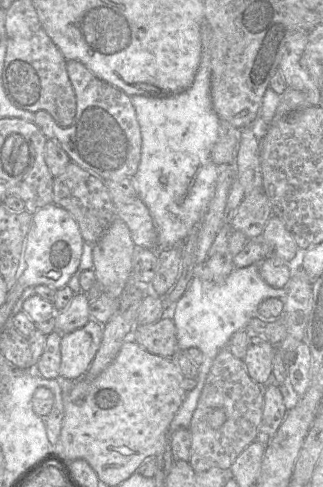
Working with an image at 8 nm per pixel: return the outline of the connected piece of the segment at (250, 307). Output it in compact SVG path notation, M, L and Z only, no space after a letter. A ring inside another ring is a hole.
M253 264L245 268L234 268L222 284L212 283L197 275L191 279L185 293L178 300L176 306L172 307L172 310L167 311L166 316L172 319L176 326L178 350L186 351L191 347L198 348L203 353L204 361L198 368L198 379L195 388L187 392L182 405L171 421L168 429L170 437L176 430L189 427L211 366L218 353L224 347L227 347L231 336L239 330L246 330L249 320L257 314L258 306L262 301L267 298L283 298L286 295L287 291L285 288L273 288L262 279L259 273L259 264Z

